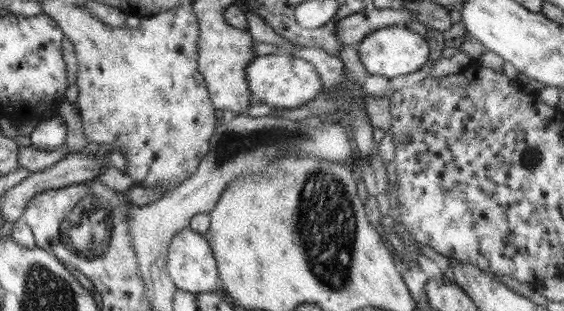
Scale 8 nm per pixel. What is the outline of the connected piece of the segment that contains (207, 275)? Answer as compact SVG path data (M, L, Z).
M190 228L179 231L168 244L166 266L176 289L187 293L209 293L220 288L219 270L211 246L199 233Z

